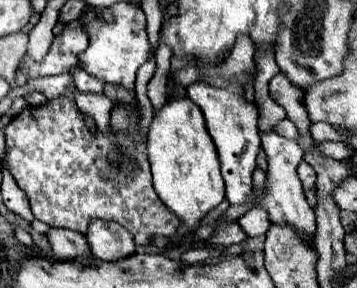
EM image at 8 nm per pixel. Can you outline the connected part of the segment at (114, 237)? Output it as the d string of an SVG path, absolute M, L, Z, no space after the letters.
M92 220L86 232L86 240L90 246L90 252L106 262L126 258L130 252L134 252L136 242L132 242L132 234L124 230L124 246L120 242L120 230L122 226L108 222L108 220Z

